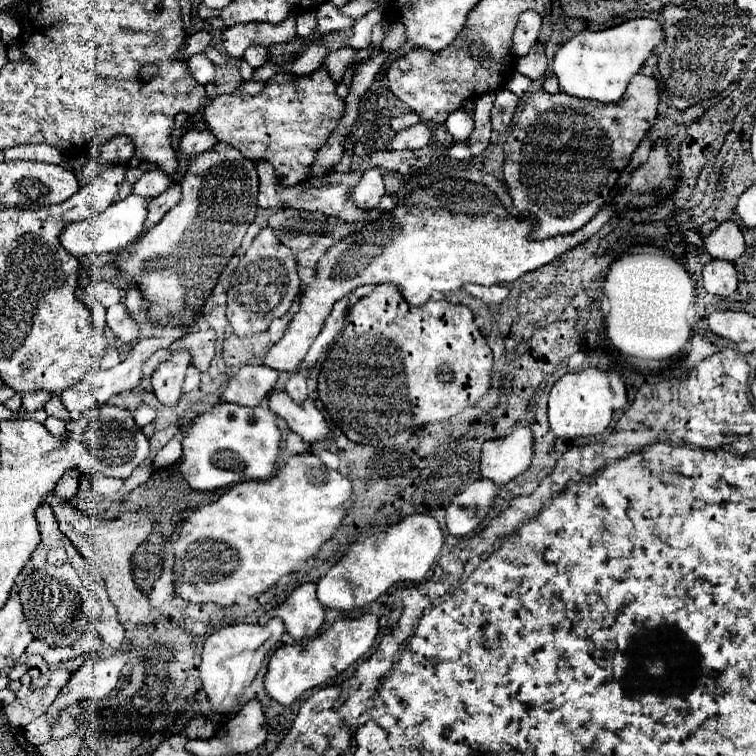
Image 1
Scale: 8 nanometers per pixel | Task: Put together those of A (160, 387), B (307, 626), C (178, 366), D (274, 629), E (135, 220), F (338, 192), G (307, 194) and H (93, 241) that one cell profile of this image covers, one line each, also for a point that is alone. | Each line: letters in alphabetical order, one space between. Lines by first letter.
A C
B
D
E H
F G

